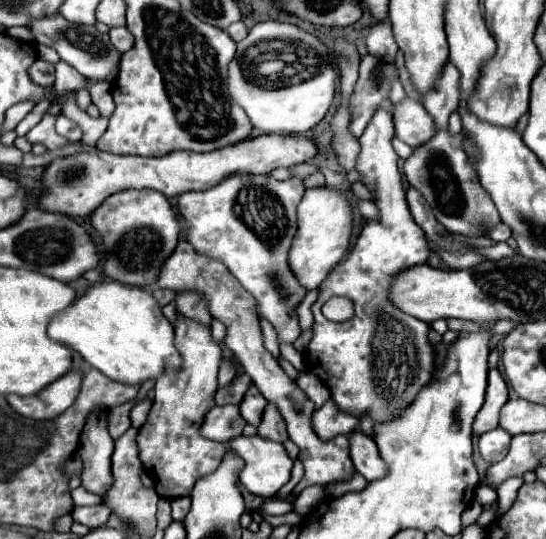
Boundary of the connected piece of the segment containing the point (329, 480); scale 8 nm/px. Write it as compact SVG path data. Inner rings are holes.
M182 238L178 242L176 250L162 264L162 270L160 270L160 276L156 280L156 286L158 288L168 288L168 290L172 290L176 294L186 292L186 290L200 292L206 298L206 304L208 304L208 310L210 310L212 318L220 320L226 326L224 344L232 350L236 362L252 378L252 382L262 392L262 396L268 402L278 406L280 414L284 416L284 420L288 424L290 440L300 448L298 460L304 464L304 478L296 484L292 494L298 496L306 486L314 486L314 484L326 488L326 486L336 484L336 482L346 482L346 480L350 480L356 474L356 468L354 468L354 464L350 460L348 438L346 436L338 436L338 438L322 444L322 440L312 430L314 404L286 376L286 372L280 368L280 364L264 348L264 338L262 338L262 332L258 328L260 326L258 324L258 316L254 314L256 300L254 300L254 296L250 296L250 292L246 292L242 288L242 284L238 284L238 280L234 280L234 276L228 272L228 268L224 264L196 254L194 248L190 248L190 242L186 238Z

